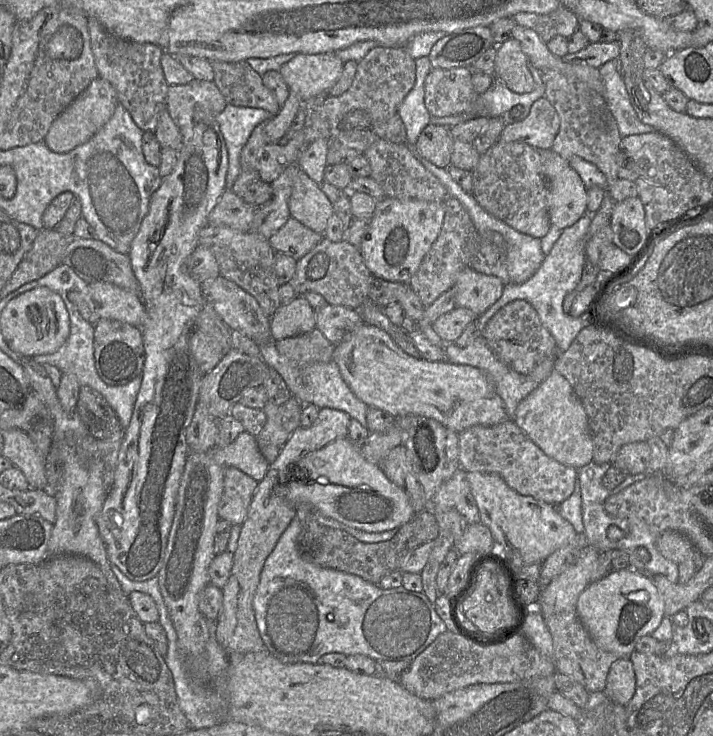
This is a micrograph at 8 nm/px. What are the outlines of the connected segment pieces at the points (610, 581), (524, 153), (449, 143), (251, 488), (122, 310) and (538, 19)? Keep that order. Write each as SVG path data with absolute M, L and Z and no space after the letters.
M628 567L591 582L579 595L576 612L594 643L620 658L629 658L637 641L651 635L664 618L664 603L655 584Z
M498 141L480 156L471 172L472 194L483 209L523 234L539 239L547 234L551 226L548 190L538 149L521 142Z
M429 123L414 144L418 153L440 168L448 168L451 162L454 139L450 128Z
M226 466L223 483L218 516L232 525L242 525L259 482L235 467Z
M112 283L88 284L98 318L119 320L142 328L146 309L142 299Z
M565 7L548 14L519 12L512 18L516 24L534 30L545 43L557 35L568 38L580 26L580 19Z

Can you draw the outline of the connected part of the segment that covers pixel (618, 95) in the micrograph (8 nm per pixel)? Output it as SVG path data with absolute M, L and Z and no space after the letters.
M610 60L599 68L603 80L603 97L608 108L613 114L621 138L644 133L655 132L656 130L641 122L634 110L625 82L621 74L616 70L614 60Z

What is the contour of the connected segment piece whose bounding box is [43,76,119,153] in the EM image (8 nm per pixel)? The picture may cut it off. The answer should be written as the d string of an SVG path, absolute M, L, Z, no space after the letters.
M98 76L53 121L44 142L56 153L66 153L91 139L111 118L118 104L117 93L106 79Z

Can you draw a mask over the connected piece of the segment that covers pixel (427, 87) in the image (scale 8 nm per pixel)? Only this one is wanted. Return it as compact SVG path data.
M435 68L424 84L424 102L431 116L445 117L470 113L479 98L469 68Z

